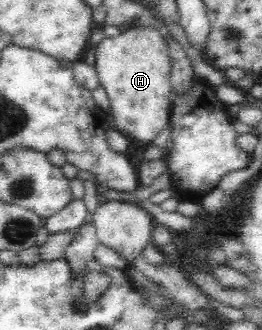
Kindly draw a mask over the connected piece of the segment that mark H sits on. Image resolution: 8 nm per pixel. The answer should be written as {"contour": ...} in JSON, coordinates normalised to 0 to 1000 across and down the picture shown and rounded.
{"contour":[[[489,85],[473,97],[427,97],[397,112],[359,148],[359,200],[378,252],[397,264],[416,303],[416,333],[447,388],[481,406],[496,427],[576,436],[611,397],[645,376],[653,345],[653,179],[645,142],[618,106],[576,85]]]}

